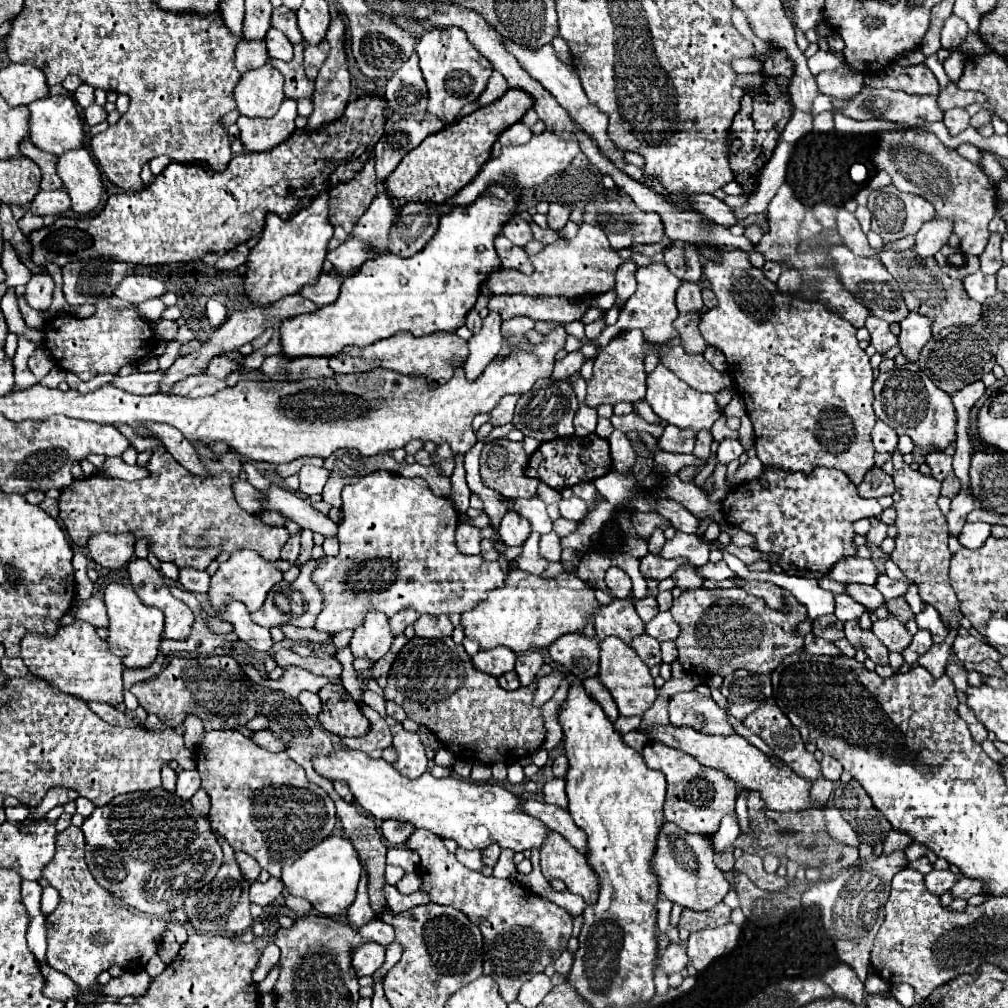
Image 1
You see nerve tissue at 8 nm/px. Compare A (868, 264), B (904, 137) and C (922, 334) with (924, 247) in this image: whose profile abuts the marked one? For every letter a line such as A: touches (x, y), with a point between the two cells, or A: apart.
A: apart
B: touches (950, 220)
C: apart

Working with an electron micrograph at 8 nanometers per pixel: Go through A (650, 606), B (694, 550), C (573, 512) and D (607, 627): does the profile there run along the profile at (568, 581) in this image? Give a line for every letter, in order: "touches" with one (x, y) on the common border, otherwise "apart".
A: apart
B: apart
C: apart
D: touches (597, 612)

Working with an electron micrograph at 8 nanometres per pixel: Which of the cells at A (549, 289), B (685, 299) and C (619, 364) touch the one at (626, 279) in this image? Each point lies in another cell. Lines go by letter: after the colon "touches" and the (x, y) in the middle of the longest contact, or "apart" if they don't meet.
A: touches (615, 273)
B: apart
C: apart

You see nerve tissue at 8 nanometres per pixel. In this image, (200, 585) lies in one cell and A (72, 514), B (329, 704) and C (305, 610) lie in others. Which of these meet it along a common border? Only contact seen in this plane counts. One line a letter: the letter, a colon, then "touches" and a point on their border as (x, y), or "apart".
A: touches (192, 567)
B: apart
C: apart

